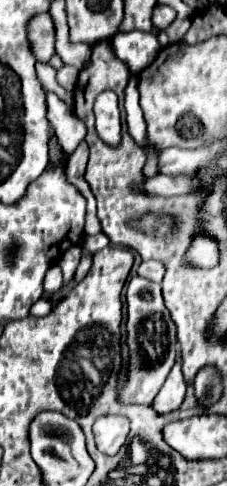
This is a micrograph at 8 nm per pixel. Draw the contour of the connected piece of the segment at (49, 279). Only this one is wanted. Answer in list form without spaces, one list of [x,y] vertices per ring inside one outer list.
[[[52,266],[48,270],[46,278],[44,278],[44,292],[56,292],[56,290],[62,288],[62,284],[64,284],[64,280],[62,280],[60,268],[58,266]]]

